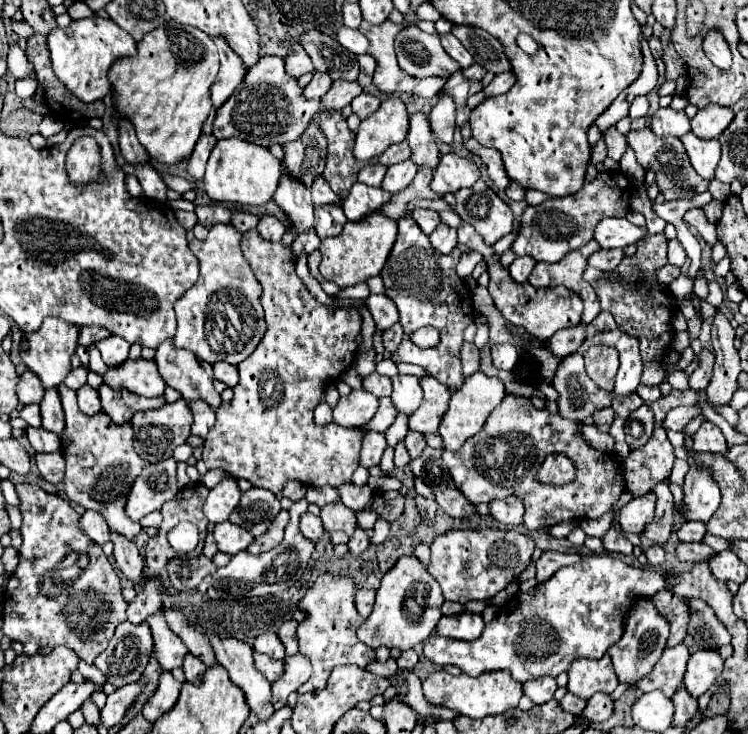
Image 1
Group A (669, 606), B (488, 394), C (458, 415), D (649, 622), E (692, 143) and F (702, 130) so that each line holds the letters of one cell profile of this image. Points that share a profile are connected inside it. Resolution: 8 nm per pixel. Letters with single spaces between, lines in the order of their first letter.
A
B C
D
E
F

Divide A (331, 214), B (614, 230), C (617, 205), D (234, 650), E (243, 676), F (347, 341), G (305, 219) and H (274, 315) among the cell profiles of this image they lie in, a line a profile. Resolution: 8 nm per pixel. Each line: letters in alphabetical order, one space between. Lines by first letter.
A
B
C
D E
F H
G

